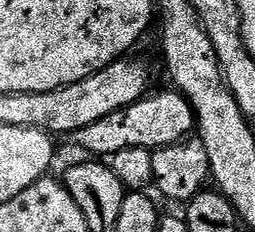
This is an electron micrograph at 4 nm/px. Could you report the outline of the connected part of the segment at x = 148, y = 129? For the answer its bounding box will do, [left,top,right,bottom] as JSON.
[73,92,197,159]

